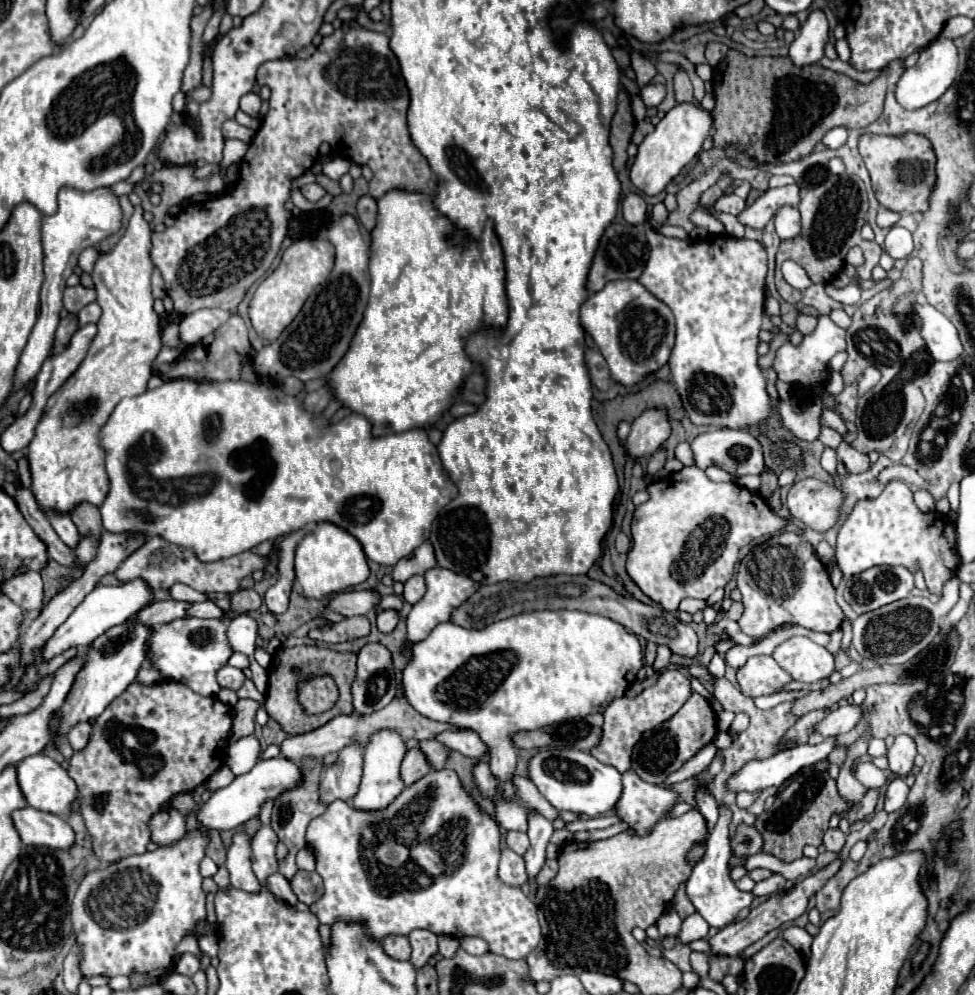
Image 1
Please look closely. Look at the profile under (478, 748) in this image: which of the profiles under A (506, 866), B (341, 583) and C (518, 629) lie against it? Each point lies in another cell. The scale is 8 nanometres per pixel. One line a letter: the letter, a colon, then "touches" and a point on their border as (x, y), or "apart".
A: apart
B: apart
C: touches (478, 738)

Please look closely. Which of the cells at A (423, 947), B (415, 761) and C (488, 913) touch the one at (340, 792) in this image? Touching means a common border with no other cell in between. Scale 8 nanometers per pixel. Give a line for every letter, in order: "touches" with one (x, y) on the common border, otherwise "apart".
A: apart
B: apart
C: touches (337, 799)

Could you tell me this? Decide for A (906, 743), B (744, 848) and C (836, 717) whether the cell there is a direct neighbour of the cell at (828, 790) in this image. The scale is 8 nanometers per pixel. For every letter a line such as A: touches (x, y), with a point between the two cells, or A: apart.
A: apart
B: touches (761, 835)
C: apart

